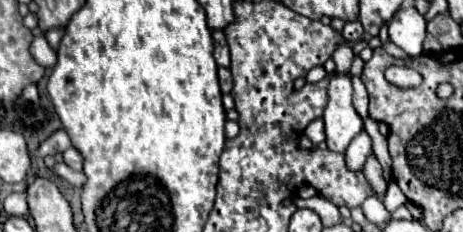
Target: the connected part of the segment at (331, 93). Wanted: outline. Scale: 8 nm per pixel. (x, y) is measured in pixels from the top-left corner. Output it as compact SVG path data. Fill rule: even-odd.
M332 75L328 83L328 105L322 115L326 123L326 145L344 153L350 141L362 131L362 121L352 107L352 81L348 75Z

